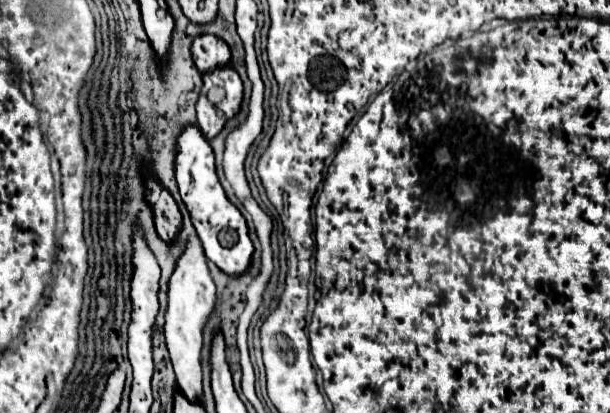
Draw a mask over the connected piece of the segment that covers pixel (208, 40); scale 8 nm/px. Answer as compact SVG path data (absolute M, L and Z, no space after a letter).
M205 34L193 40L193 62L201 74L205 70L213 70L213 66L229 66L231 64L231 50L221 38L213 34Z

